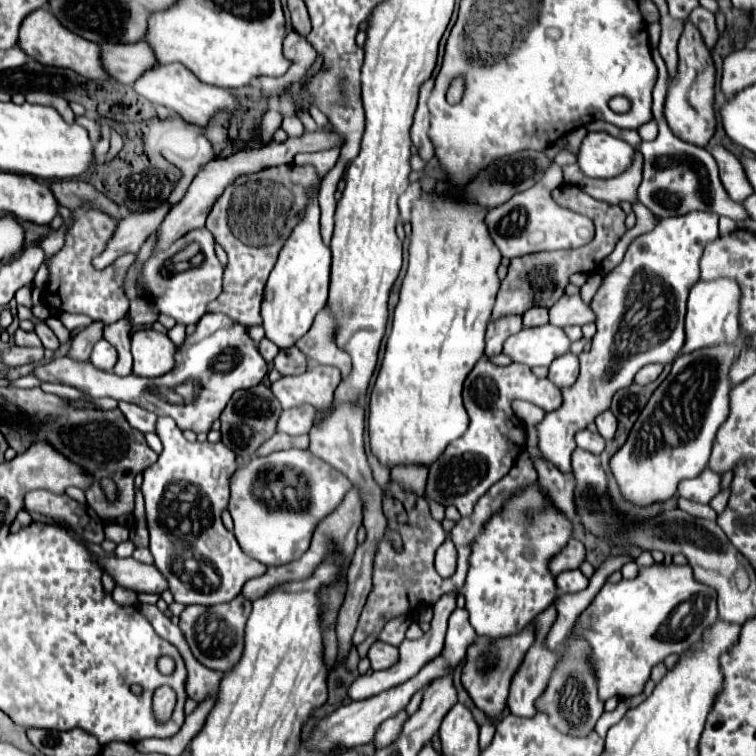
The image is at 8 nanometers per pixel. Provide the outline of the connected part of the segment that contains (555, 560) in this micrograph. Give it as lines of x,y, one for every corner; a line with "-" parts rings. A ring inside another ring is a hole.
571,540
571,542
567,542
567,548
563,548
561,552
557,552
549,560
549,570
551,570
553,576
557,576
563,570
579,568
579,564
583,560
585,560
585,546
579,540

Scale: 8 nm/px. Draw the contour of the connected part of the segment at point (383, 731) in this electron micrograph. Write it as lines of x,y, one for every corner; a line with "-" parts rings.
399,712
399,714
397,714
397,716
393,716
391,720
383,722
383,724
379,726
377,734
375,734
373,744
375,744
377,748
383,748
383,746
391,744
391,742
395,740
395,736
399,734
399,728
403,726
403,722
405,722
405,720
407,720
407,714
405,714
405,712

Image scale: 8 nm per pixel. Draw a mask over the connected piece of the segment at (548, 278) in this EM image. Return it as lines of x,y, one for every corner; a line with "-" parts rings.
563,184
563,186
555,188
553,198
555,198
557,204
589,216
595,224
595,238
589,244
585,244
583,248
575,248
575,250
537,252
537,254
531,254
531,256
513,258
509,272
507,272
505,280
501,282
501,290
497,294
497,302
495,302
495,308
493,308
493,320
503,316
503,314
523,314
523,312
527,312
527,308
533,308
533,306
551,308
563,296
563,290
569,284
569,276
575,274
575,272
585,272
585,274
599,272
601,262
613,252
615,244
627,232
625,212
617,204
607,204
603,200
595,200
593,196
585,194
579,186

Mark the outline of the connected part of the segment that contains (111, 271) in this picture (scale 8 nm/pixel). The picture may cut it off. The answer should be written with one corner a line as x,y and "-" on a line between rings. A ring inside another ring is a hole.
89,210
75,218
73,226
65,234
63,248
45,260
49,268
49,282
43,292
43,302
47,306
59,312
87,314
93,320
103,320
105,324
111,324
125,316
125,312
129,310
129,300
119,282
123,278
123,272
127,272
127,268
135,262
135,254
123,254
103,270
95,270
91,264
93,258
107,248
109,240
115,234
117,222
119,220
99,210

